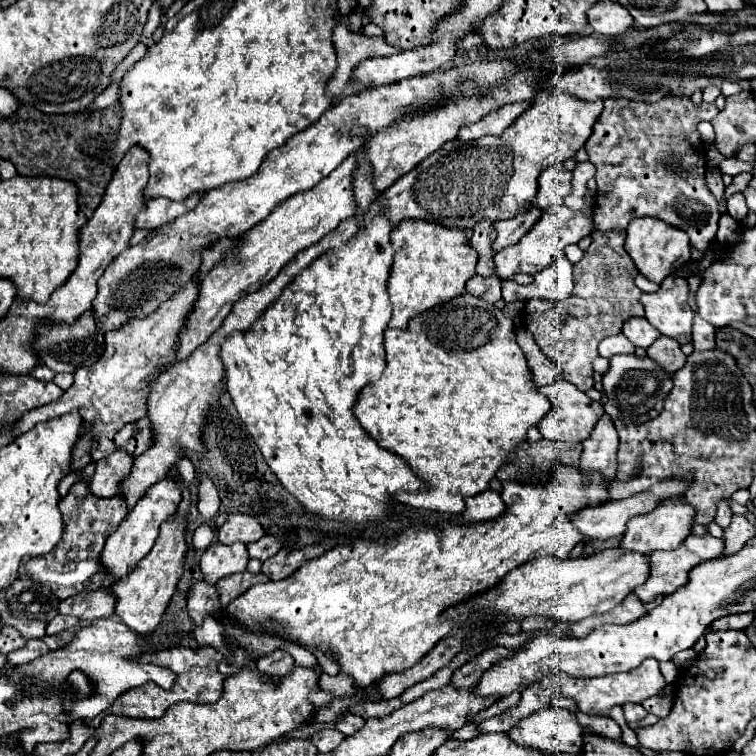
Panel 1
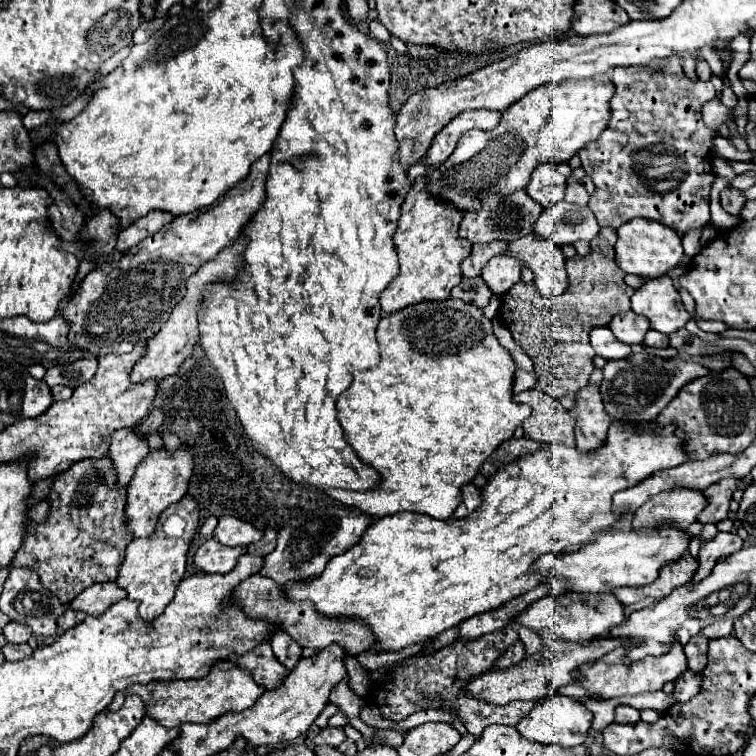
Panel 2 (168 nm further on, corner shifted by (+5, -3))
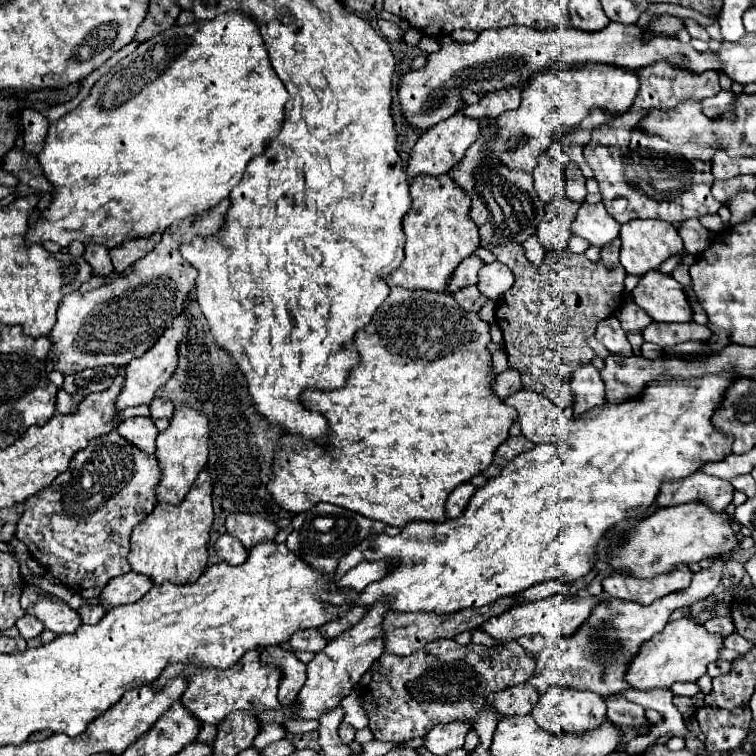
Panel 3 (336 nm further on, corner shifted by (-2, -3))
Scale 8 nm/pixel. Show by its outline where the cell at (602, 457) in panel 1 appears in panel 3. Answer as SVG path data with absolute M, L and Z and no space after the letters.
M592 364L578 366L572 372L570 388L574 394L574 416L582 416L582 412L592 410L604 404L604 382L600 382L600 372Z

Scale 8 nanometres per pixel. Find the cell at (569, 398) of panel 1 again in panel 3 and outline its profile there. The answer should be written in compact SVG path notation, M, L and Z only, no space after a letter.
M518 390L504 398L504 404L516 408L522 436L530 442L544 444L562 442L566 438L570 420L548 398L530 390Z

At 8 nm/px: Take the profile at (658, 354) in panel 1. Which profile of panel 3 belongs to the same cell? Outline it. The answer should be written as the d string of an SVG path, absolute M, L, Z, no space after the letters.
M650 322L642 330L642 338L646 342L658 344L658 346L676 346L680 342L706 341L712 332L704 325L696 322L684 322L684 324L662 324L662 322Z

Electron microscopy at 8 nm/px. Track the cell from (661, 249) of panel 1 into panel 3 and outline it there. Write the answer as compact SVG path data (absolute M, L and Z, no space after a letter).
M632 220L628 224L622 224L620 240L622 240L620 264L628 274L634 276L642 276L648 270L658 270L662 262L666 262L670 256L678 254L684 248L676 226L664 220Z

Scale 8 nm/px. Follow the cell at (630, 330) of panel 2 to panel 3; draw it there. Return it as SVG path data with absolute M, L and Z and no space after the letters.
M632 300L624 302L620 308L618 308L618 320L622 324L622 328L626 332L640 332L644 326L648 326L652 322L652 318Z

